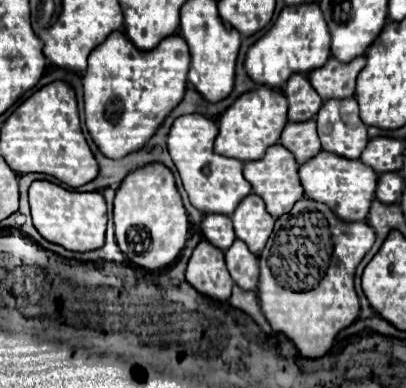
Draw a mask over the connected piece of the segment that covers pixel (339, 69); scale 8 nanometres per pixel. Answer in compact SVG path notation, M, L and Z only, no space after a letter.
M330 57L326 65L322 65L320 69L314 69L308 75L308 79L312 81L312 87L320 93L324 101L344 99L354 95L356 77L364 69L364 65L366 65L366 57L356 57L350 63L342 63Z

